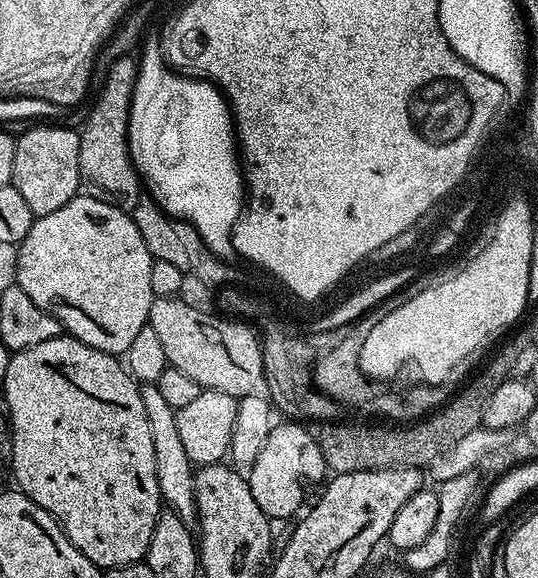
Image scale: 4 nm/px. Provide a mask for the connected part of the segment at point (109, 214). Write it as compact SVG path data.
M85 194L76 195L68 202L64 202L64 206L60 206L60 210L52 210L52 214L37 217L32 230L28 230L28 234L22 239L22 243L17 245L16 252L18 252L16 283L20 286L20 290L24 290L24 294L28 294L28 298L32 298L32 302L36 302L36 306L40 310L52 314L52 318L56 318L56 322L60 322L63 329L74 339L101 352L107 352L110 356L121 357L128 350L128 346L132 346L136 334L140 334L140 330L147 327L150 318L150 303L156 299L152 290L154 260L148 246L144 246L144 238L140 238L140 230L136 230L136 222L130 217L129 212L125 212L116 206L108 206L108 202L100 202Z

